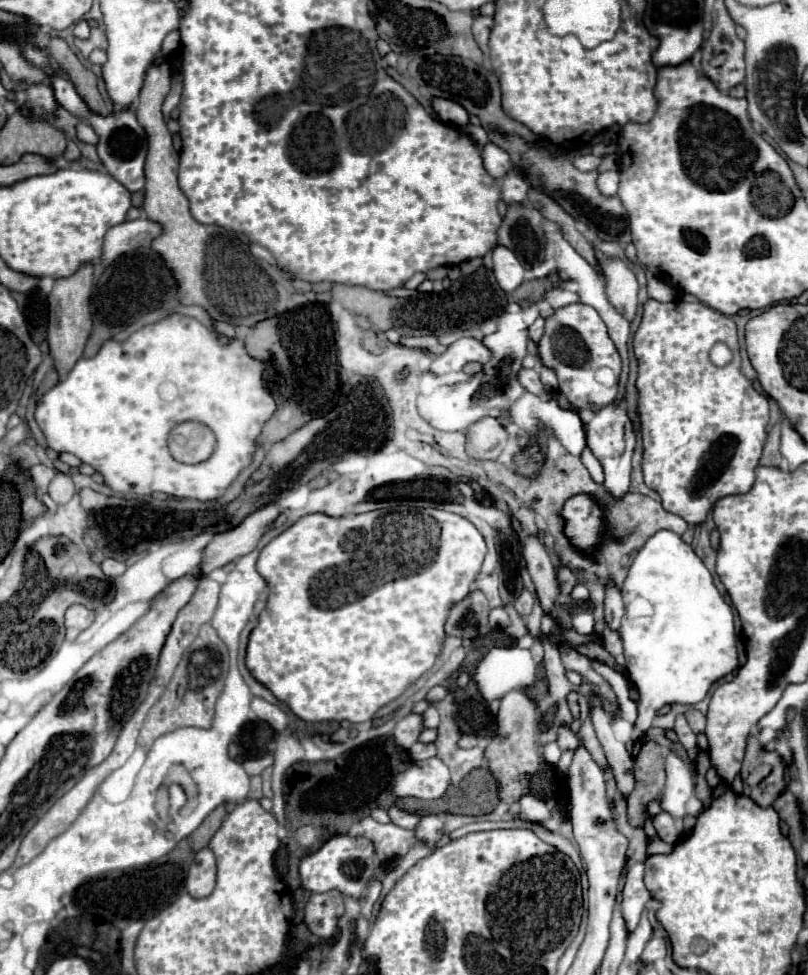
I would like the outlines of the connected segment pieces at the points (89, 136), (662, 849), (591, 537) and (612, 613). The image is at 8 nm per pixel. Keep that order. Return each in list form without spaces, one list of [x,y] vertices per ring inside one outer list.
[[[79,123],[75,129],[77,129],[77,139],[79,139],[79,141],[91,143],[91,145],[97,143],[97,135],[93,133],[93,129],[89,129],[89,125],[81,125],[81,123]]]
[[[655,839],[647,844],[646,856],[649,857],[655,854],[669,854],[673,851],[674,845],[667,844],[660,839]]]
[[[575,495],[563,507],[565,533],[571,539],[571,543],[585,555],[591,555],[597,543],[601,541],[603,533],[601,515],[603,513],[599,505],[589,495]]]
[[[609,579],[605,583],[605,619],[609,623],[611,629],[619,629],[623,617],[623,599],[621,599],[621,591],[617,589],[617,585]]]

